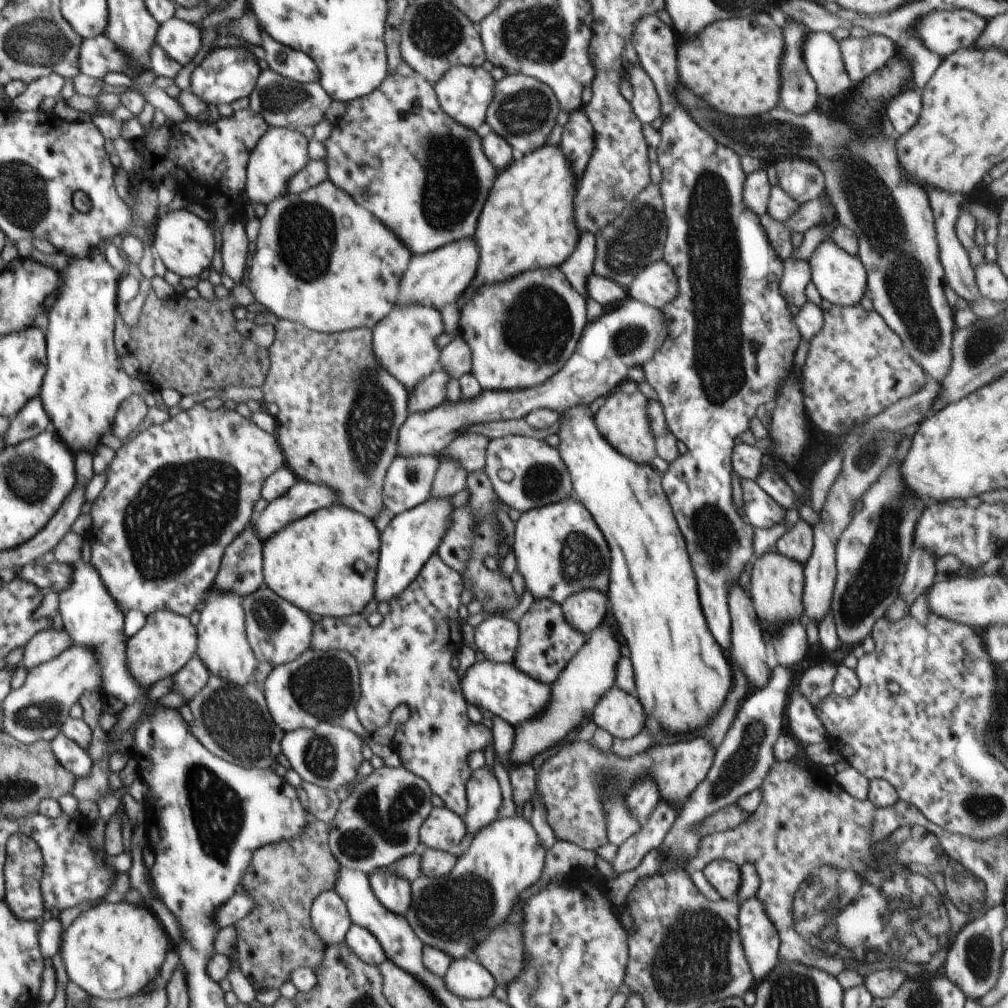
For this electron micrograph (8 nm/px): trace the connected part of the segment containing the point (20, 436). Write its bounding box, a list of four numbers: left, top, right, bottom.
[6,394,50,446]

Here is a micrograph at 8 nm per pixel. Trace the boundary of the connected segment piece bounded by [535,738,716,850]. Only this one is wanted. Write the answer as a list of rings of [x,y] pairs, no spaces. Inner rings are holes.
[[[692,738],[692,740],[686,740],[686,742],[672,744],[670,750],[666,750],[666,752],[668,752],[668,758],[664,758],[666,756],[664,754],[664,744],[658,744],[654,748],[648,748],[645,752],[634,754],[630,758],[618,758],[612,752],[612,749],[608,750],[608,752],[602,752],[600,748],[592,746],[586,740],[576,740],[576,742],[566,744],[558,754],[546,758],[540,768],[540,772],[537,772],[535,790],[540,792],[540,800],[542,800],[546,813],[548,813],[548,824],[552,827],[556,839],[590,850],[597,850],[608,843],[606,824],[604,824],[606,822],[606,814],[604,814],[604,808],[602,808],[602,801],[600,800],[602,794],[598,794],[598,784],[602,782],[608,782],[609,787],[606,790],[606,794],[614,796],[614,792],[622,792],[624,796],[627,796],[636,778],[652,776],[654,782],[658,784],[660,800],[668,800],[670,804],[674,804],[680,810],[680,806],[684,806],[684,802],[690,798],[692,790],[706,778],[706,774],[712,767],[716,750],[712,750],[712,746],[704,738]]]

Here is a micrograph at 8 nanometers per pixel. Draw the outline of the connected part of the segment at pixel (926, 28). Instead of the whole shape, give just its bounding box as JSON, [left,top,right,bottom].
[916,9,987,59]

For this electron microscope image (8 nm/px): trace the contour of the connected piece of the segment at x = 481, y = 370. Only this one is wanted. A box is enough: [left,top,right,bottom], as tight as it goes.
[460,268,588,391]

